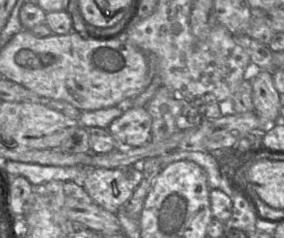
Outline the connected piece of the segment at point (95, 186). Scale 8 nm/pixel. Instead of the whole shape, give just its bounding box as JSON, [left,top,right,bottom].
[82,166,142,214]

